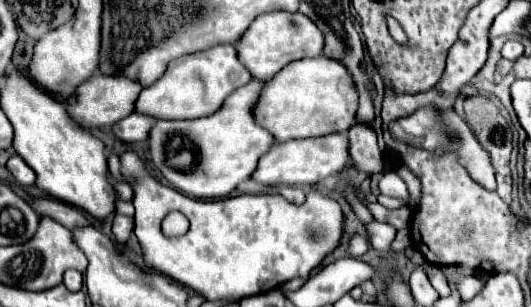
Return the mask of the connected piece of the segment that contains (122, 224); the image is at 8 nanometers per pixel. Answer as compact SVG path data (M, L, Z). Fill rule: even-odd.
M117 213L115 219L113 219L113 235L115 235L115 241L119 245L125 245L127 239L131 237L131 233L133 233L133 227L135 227L135 223L133 223L131 217L125 217L125 215L119 215Z

